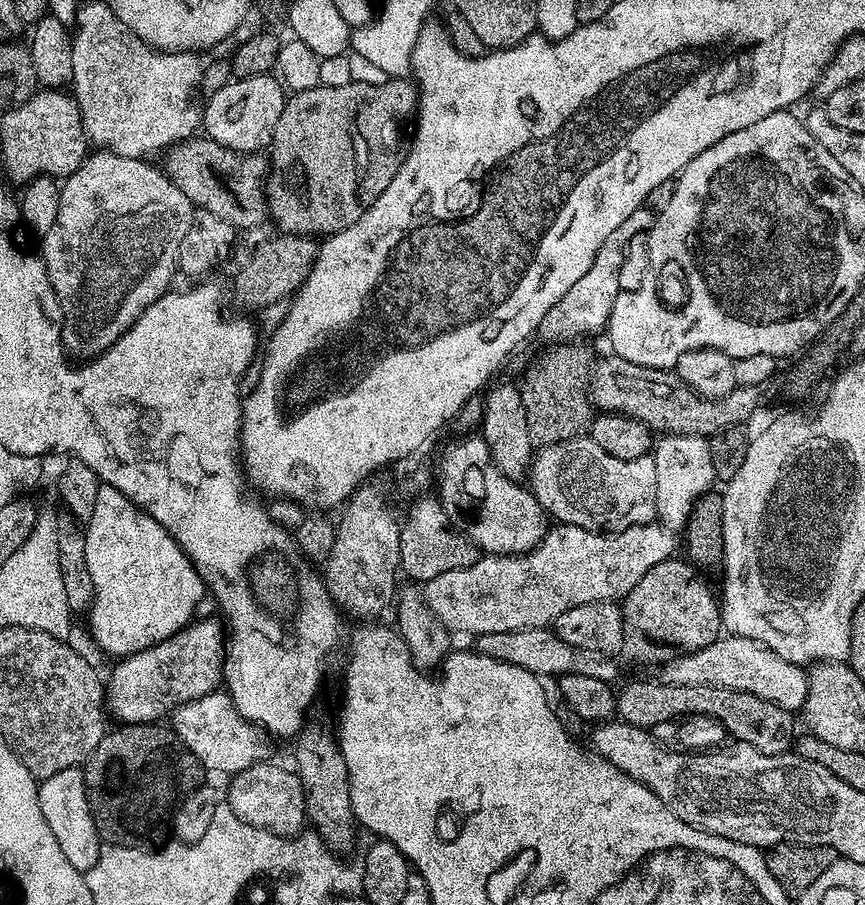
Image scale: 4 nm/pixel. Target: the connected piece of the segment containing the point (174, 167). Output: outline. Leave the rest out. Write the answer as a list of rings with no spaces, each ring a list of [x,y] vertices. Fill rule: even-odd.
[[[203,134],[193,135],[163,153],[163,171],[190,198],[196,208],[218,214],[233,229],[252,228],[268,216],[270,160],[260,152],[235,152]]]

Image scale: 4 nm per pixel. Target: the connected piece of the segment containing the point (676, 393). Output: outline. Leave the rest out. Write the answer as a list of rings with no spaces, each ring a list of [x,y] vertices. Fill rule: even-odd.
[[[615,354],[595,369],[590,380],[590,399],[600,412],[621,412],[641,420],[660,434],[681,432],[709,438],[725,428],[747,425],[747,420],[760,408],[761,386],[737,384],[730,394],[718,398],[699,396],[681,376],[666,368],[638,366]]]

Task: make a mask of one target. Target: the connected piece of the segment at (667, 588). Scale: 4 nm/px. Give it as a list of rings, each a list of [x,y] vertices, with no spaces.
[[[673,558],[658,562],[630,590],[622,600],[624,614],[624,648],[640,664],[663,665],[664,661],[672,660],[684,652],[702,650],[702,646],[710,646],[722,635],[722,621],[720,618],[721,601],[712,593],[708,580],[697,565],[684,558]]]

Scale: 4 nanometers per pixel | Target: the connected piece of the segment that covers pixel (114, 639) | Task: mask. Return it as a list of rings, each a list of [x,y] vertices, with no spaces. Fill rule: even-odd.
[[[107,486],[98,490],[93,516],[86,522],[86,535],[88,566],[94,584],[90,609],[92,636],[102,651],[115,658],[133,656],[135,652],[146,650],[182,631],[197,615],[196,607],[206,596],[206,585],[191,558],[181,550],[167,528],[150,518],[150,514],[143,512],[121,492]]]

